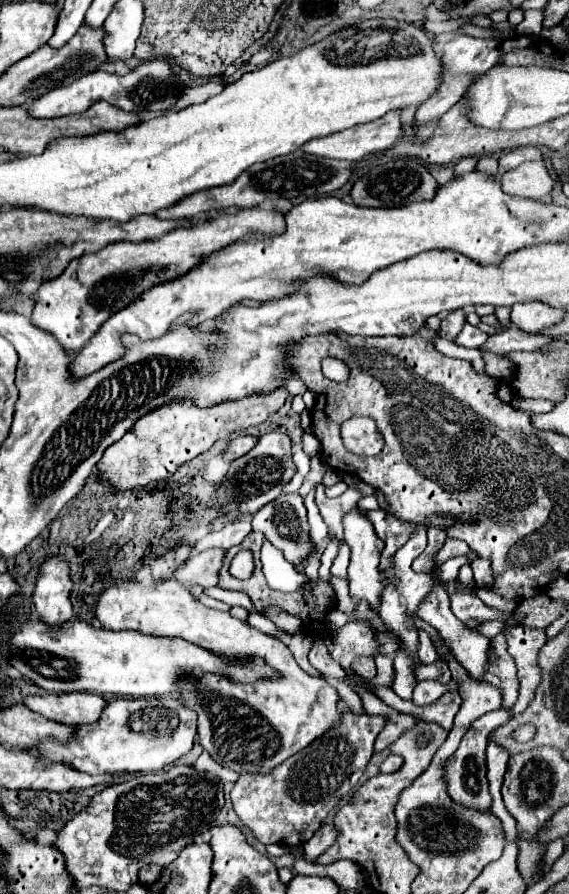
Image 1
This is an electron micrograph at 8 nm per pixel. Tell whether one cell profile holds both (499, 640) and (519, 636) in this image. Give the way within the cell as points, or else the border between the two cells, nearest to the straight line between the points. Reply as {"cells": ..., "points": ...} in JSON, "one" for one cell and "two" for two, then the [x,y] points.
{"cells":"two","points":[[505,631],[508,653],[514,658],[520,682],[518,700],[511,708]]}

